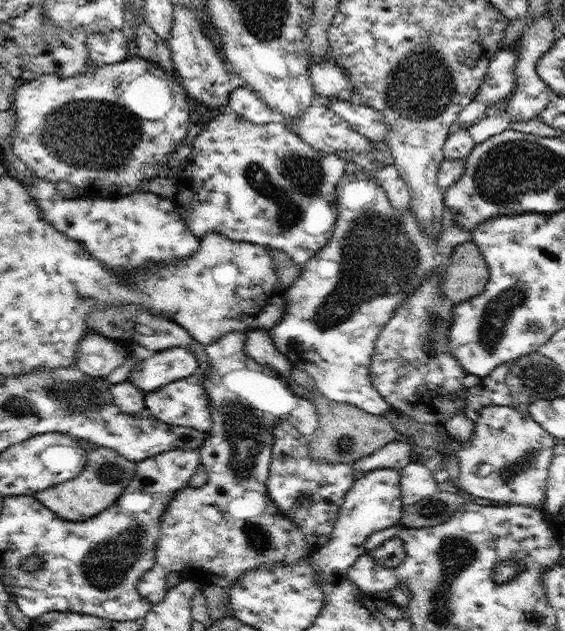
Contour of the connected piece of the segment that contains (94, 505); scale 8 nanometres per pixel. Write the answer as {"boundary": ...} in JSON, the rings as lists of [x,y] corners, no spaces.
{"boundary":[[[103,446],[86,448],[86,464],[77,477],[38,491],[34,496],[64,520],[81,521],[100,514],[113,505],[131,483],[135,472],[136,462],[119,455],[115,450]]]}

